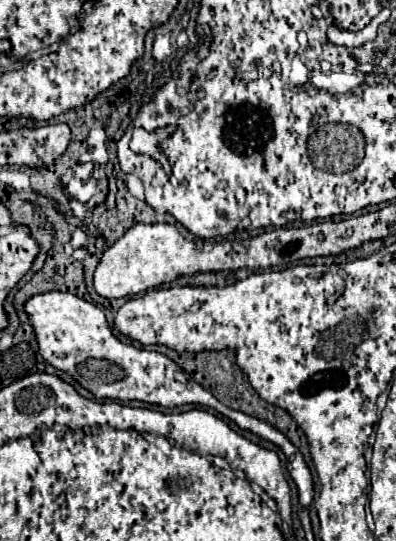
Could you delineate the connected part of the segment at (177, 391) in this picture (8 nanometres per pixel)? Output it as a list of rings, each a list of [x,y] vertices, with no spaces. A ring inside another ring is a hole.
[[[50,290],[50,292],[28,298],[24,302],[24,312],[30,318],[32,330],[38,340],[38,352],[42,354],[42,358],[56,370],[70,374],[82,388],[92,392],[96,398],[140,400],[140,402],[156,404],[162,408],[174,408],[182,404],[202,404],[202,406],[214,408],[216,412],[236,422],[242,430],[250,430],[262,440],[276,444],[290,460],[288,470],[294,482],[312,482],[312,474],[300,450],[280,430],[276,430],[268,422],[262,422],[254,416],[248,416],[244,412],[238,412],[220,404],[208,390],[204,390],[194,380],[190,380],[190,384],[178,382],[176,372],[180,370],[180,366],[176,362],[172,362],[168,356],[158,354],[154,350],[142,350],[142,348],[134,348],[130,344],[120,342],[108,328],[106,316],[98,306],[70,292]]]

